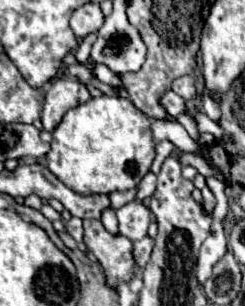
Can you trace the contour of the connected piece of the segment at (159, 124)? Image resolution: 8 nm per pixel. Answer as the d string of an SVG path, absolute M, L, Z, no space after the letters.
M151 119L151 129L153 138L156 141L172 141L178 149L182 151L192 151L192 149L198 149L200 143L198 141L192 141L190 135L186 133L186 129L180 125L180 123L174 123L170 120L155 120Z

